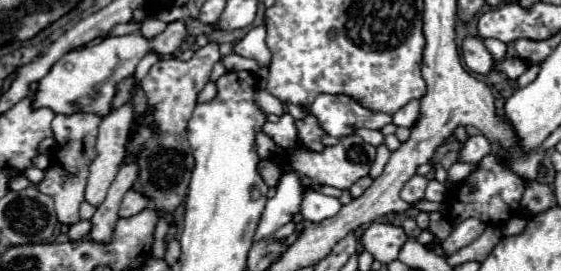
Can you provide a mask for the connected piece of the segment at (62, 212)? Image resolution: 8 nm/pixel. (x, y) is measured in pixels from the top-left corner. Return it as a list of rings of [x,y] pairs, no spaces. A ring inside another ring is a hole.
[[[56,114],[56,118],[52,120],[52,130],[54,130],[54,138],[58,142],[58,148],[50,160],[50,166],[46,168],[46,178],[36,188],[54,198],[56,214],[62,224],[72,226],[80,220],[78,208],[84,202],[84,186],[86,186],[88,166],[96,156],[94,142],[96,142],[100,120],[102,118],[94,116],[94,114],[72,114],[72,116]],[[60,154],[62,154],[62,158],[60,158]]]

